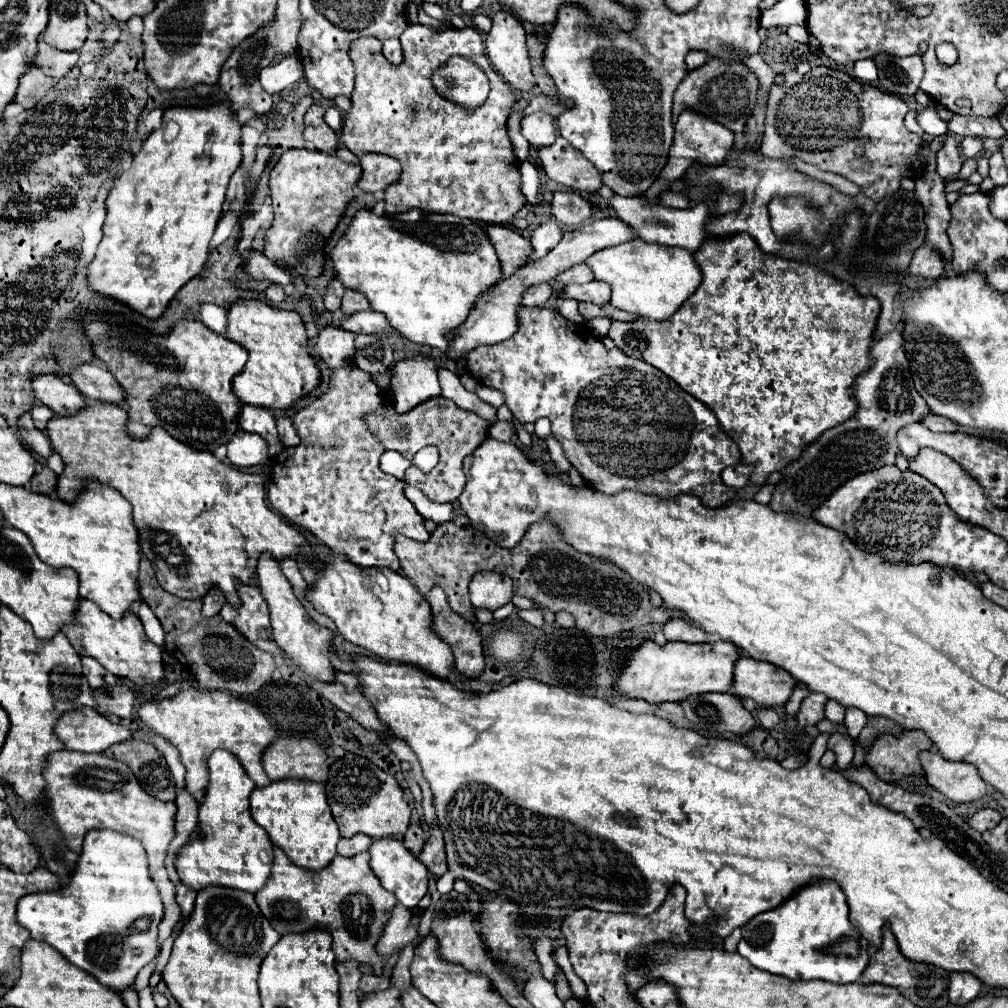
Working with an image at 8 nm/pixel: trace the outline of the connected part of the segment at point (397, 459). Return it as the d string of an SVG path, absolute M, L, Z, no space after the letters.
M386 452L380 457L380 469L403 482L405 482L405 471L408 466L410 466L410 462L398 452Z

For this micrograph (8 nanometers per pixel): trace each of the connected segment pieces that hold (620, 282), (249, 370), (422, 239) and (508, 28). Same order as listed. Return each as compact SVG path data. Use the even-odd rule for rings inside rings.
M640 238L596 252L586 264L596 274L596 280L612 286L610 303L614 307L650 320L668 320L702 282L702 272L690 250L648 244ZM624 288L632 288L632 294L626 294Z
M238 300L228 310L226 336L248 350L246 366L232 382L240 402L268 410L288 410L320 384L320 370L308 350L306 328L298 312L270 308L260 300Z
M370 210L356 212L330 258L342 284L362 292L368 298L370 308L382 312L396 332L410 342L426 344L442 352L448 348L448 334L468 318L478 298L484 292L494 290L502 278L500 260L484 232L484 224L478 226L472 220L462 220L452 214L424 214L420 210L396 216L376 216Z
M496 12L492 18L492 30L486 36L486 50L488 56L492 60L492 66L496 68L496 72L516 90L520 92L530 92L536 82L534 76L530 72L530 58L528 58L528 48L526 48L526 34L522 24L510 14L510 12Z

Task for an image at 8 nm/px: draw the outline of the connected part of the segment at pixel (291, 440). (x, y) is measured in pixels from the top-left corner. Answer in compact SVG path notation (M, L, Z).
M278 418L276 420L276 426L278 426L278 434L280 434L280 440L284 442L284 446L298 446L300 444L298 432L292 426L292 420L290 418Z

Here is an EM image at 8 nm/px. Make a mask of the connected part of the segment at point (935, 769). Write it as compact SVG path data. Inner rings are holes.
M922 752L920 762L926 772L926 782L954 804L974 802L988 792L986 782L970 764L950 762L938 752Z

